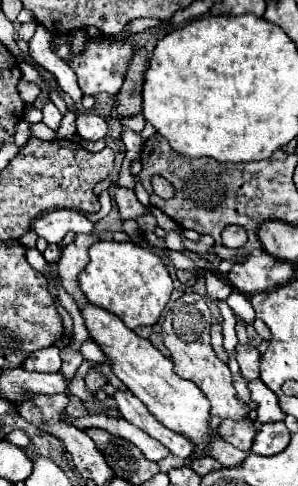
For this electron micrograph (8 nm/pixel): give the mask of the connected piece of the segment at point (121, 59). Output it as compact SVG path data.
M99 36L99 38L93 38L87 42L85 52L71 60L71 70L77 74L77 82L79 82L79 88L83 90L83 94L115 96L115 92L119 92L119 88L123 84L123 74L125 74L131 54L135 50L131 40L133 38L127 38L125 42L111 42L107 36Z

